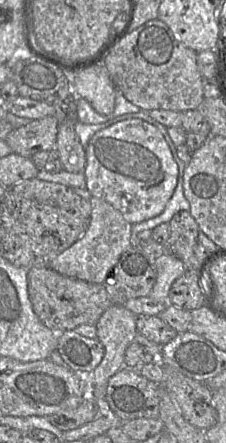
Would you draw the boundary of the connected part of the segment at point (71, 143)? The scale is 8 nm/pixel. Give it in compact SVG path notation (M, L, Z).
M62 122L58 124L55 145L63 170L72 173L84 172L86 165L85 149L75 132L76 123Z

